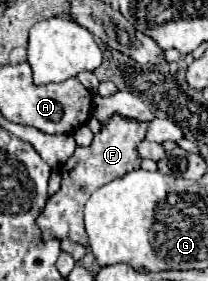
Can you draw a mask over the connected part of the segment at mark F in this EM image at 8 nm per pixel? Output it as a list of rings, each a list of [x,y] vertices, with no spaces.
[[[113,116],[101,128],[101,132],[95,134],[91,146],[75,150],[75,154],[65,162],[67,172],[61,172],[61,188],[53,196],[49,196],[43,212],[37,218],[37,226],[41,228],[43,240],[69,238],[71,242],[83,244],[85,248],[89,246],[87,234],[83,228],[83,206],[93,190],[139,168],[137,144],[143,140],[145,130],[147,130],[145,122],[127,120],[123,116]]]

